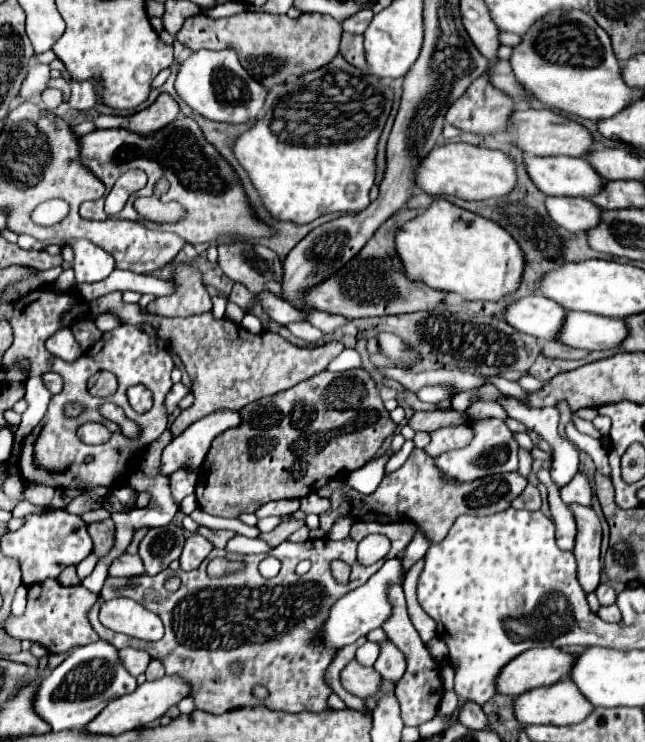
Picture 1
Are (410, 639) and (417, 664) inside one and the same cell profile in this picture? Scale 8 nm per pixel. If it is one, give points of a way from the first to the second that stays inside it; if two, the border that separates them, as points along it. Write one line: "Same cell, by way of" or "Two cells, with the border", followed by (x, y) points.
Same cell, by way of (414, 653)

